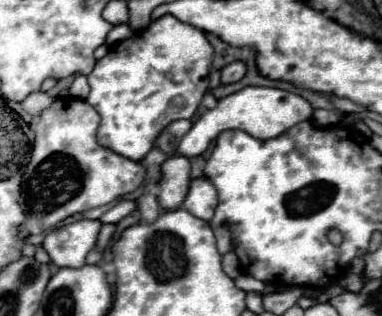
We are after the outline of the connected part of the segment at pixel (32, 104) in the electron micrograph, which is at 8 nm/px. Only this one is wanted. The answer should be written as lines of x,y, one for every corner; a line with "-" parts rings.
33,92
33,94
29,94
29,96
21,102
21,106
23,106
31,116
37,116
37,114
41,114
51,102
53,102
53,98
51,98
47,92

